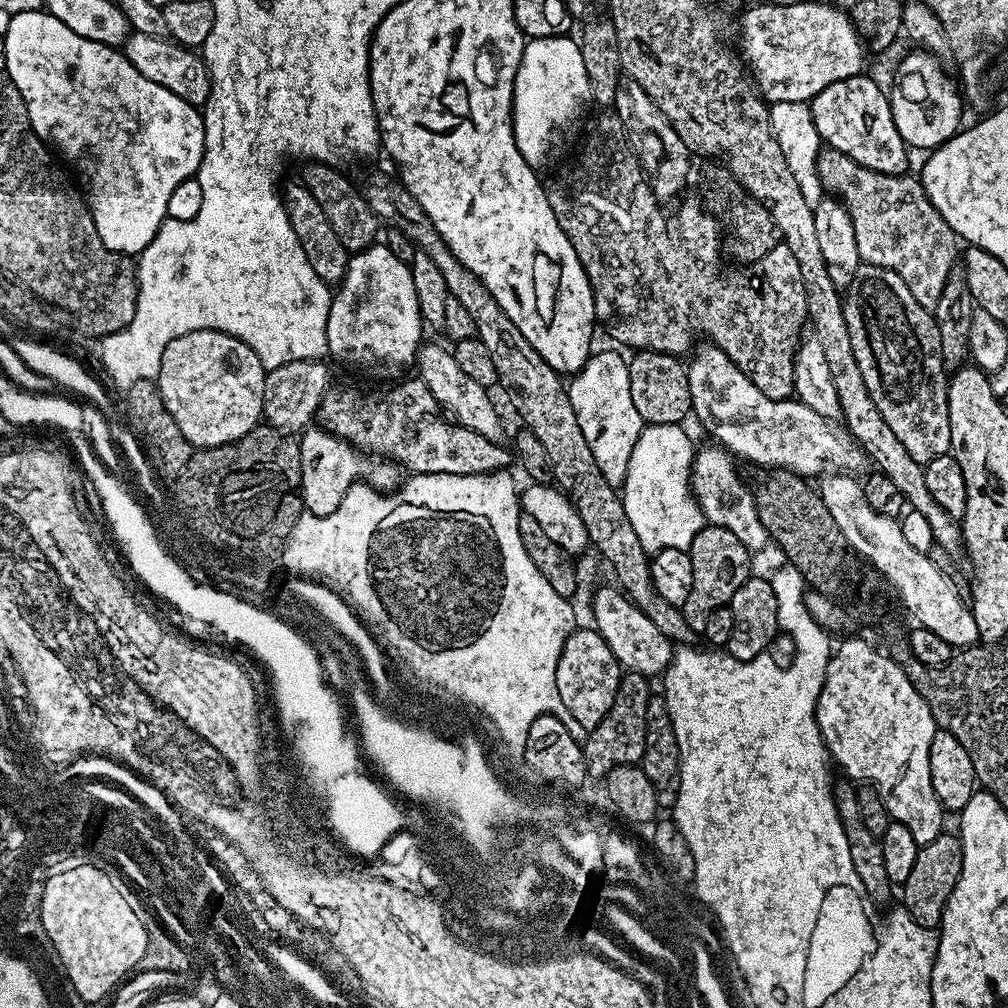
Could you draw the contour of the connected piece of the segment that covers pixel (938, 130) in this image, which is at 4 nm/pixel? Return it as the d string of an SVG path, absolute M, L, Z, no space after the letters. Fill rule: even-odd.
M912 51L914 52L910 53L896 68L896 85L890 88L892 113L894 122L909 149L931 150L945 144L951 136L961 131L960 100L962 104L962 96L953 77L944 71L936 57L927 51Z

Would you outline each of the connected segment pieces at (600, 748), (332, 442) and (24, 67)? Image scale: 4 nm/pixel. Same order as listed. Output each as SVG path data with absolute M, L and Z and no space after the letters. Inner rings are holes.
M625 671L620 678L618 694L614 694L614 706L606 710L606 718L591 728L584 749L584 767L587 775L607 777L610 770L627 764L639 765L646 750L646 710L654 695L648 689L649 677L637 672Z
M312 426L299 437L300 457L302 458L302 482L300 496L305 509L313 516L329 516L338 510L346 490L361 479L365 457L345 440L331 436L319 426Z
M47 10L18 12L9 15L8 29L2 33L2 40L4 40L2 55L6 58L6 70L18 90L18 94L22 94L32 128L40 135L41 140L51 142L54 148L54 143L56 143L55 151L61 157L64 155L78 171L84 172L84 180L88 183L86 203L94 218L98 238L102 238L102 242L110 250L123 252L125 256L135 257L144 252L146 246L150 246L154 234L158 234L158 230L165 222L170 196L174 190L178 189L178 186L181 186L182 182L195 177L196 171L200 168L204 157L204 118L201 109L197 105L187 104L185 100L178 98L178 94L170 94L170 90L166 90L166 86L158 86L158 82L150 82L150 78L138 74L138 70L134 70L132 63L124 57L123 51L117 50L111 44L94 42L90 38L82 38L78 34L74 34L74 30L70 30L70 26L66 26L66 22L58 22L58 18L54 18Z

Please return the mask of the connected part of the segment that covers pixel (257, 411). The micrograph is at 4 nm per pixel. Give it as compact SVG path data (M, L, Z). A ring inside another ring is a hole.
M198 330L174 338L162 350L158 383L166 410L193 449L213 448L242 438L261 423L266 369L250 346L225 332Z

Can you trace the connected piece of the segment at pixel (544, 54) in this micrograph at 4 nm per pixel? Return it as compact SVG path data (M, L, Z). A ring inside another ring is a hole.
M565 34L529 39L524 45L512 87L512 133L522 158L537 170L562 159L564 151L575 142L576 135L578 140L584 111L592 100L582 50L570 37Z

